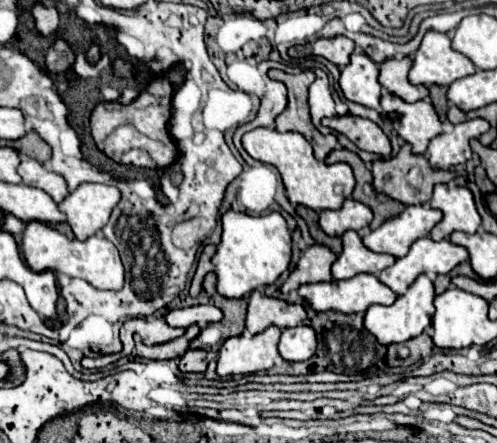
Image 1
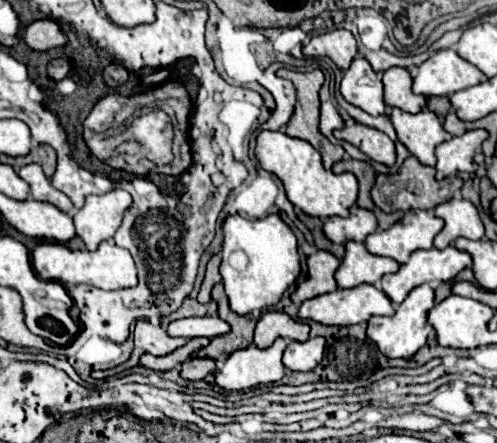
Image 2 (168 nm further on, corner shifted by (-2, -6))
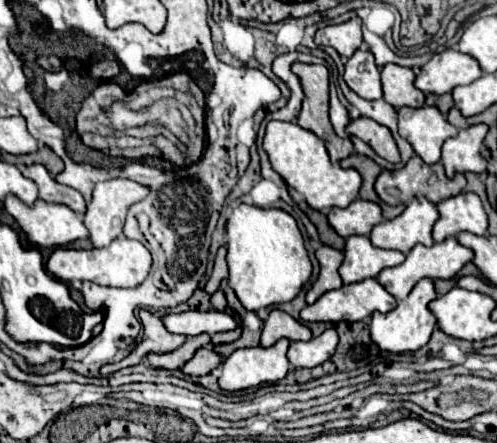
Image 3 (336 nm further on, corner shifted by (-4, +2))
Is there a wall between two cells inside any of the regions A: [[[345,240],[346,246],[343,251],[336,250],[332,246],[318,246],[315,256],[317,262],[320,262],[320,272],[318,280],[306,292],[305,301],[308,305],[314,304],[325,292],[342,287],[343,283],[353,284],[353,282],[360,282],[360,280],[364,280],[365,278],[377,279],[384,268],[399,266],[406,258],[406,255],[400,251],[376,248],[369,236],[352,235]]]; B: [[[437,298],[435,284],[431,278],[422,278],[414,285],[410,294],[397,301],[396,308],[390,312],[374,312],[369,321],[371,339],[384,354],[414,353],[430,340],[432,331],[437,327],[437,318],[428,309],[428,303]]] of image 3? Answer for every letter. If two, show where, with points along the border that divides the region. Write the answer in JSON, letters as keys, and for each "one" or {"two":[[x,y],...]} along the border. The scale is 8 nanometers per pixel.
{"A":{"two":[[343,251],[343,259],[338,268],[343,282]]},"B":"one"}

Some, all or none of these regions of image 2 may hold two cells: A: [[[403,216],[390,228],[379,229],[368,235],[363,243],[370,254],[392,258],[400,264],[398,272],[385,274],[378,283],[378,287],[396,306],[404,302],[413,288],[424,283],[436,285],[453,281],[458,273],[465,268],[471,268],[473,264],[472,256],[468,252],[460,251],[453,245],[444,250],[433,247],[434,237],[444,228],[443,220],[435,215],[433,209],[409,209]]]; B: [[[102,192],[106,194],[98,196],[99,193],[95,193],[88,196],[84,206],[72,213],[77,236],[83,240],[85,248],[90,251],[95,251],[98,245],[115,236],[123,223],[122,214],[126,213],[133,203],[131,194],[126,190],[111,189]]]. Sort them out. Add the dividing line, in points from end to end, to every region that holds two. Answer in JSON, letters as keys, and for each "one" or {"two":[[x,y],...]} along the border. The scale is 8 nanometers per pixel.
{"A":{"two":[[433,247],[417,249],[400,265]]},"B":"one"}

